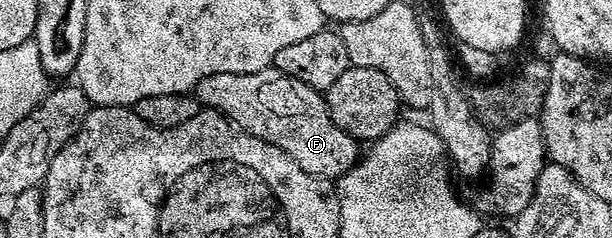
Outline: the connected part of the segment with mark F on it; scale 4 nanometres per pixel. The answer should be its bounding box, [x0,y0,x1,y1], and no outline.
[195,68,358,180]

